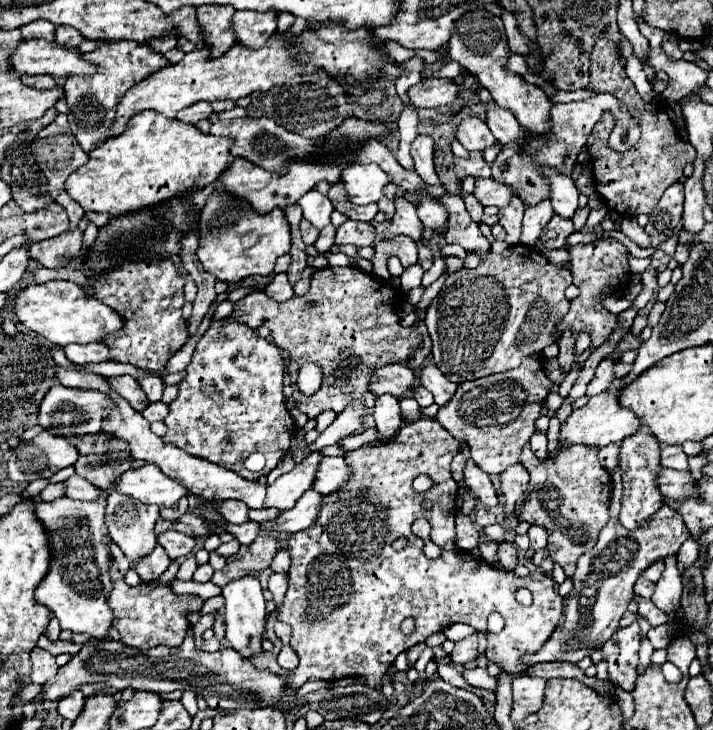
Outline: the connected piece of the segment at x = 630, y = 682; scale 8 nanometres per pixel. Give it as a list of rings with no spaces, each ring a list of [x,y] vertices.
[[[633,621],[629,627],[619,629],[603,645],[603,659],[609,663],[609,681],[621,685],[625,691],[635,687],[635,669],[639,663],[639,625]]]

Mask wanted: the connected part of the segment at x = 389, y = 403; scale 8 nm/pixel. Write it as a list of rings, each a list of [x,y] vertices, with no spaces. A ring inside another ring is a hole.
[[[381,395],[375,401],[375,427],[383,439],[393,439],[403,427],[399,399],[393,395]]]

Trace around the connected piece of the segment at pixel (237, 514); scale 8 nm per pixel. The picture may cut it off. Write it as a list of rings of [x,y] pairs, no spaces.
[[[229,499],[229,501],[223,501],[223,505],[217,507],[219,513],[229,521],[229,523],[235,523],[235,525],[241,525],[245,521],[249,521],[247,513],[249,513],[249,507],[243,503],[243,501],[237,501],[237,499]]]

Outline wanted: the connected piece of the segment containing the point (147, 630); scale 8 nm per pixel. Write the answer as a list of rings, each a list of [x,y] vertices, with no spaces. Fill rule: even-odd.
[[[111,561],[111,581],[113,581],[113,591],[111,591],[111,609],[113,609],[113,625],[121,633],[121,641],[129,647],[137,649],[151,649],[157,645],[167,645],[167,647],[177,647],[183,643],[187,629],[189,629],[189,611],[199,611],[203,605],[203,599],[197,595],[177,595],[171,591],[169,585],[163,585],[159,581],[141,581],[137,587],[129,587],[123,581],[123,573],[117,567],[117,561]]]

